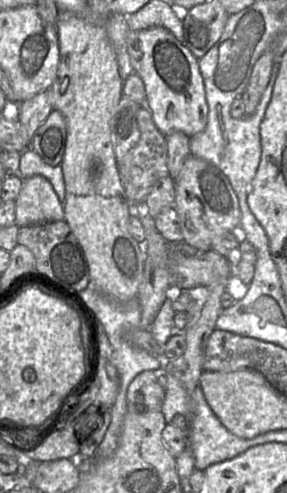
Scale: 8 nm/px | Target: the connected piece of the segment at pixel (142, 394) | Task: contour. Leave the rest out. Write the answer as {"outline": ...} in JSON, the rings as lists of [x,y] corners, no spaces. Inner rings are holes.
{"outline":[[[144,371],[133,379],[126,394],[127,412],[145,414],[161,411],[165,389],[158,381],[158,373]]]}

